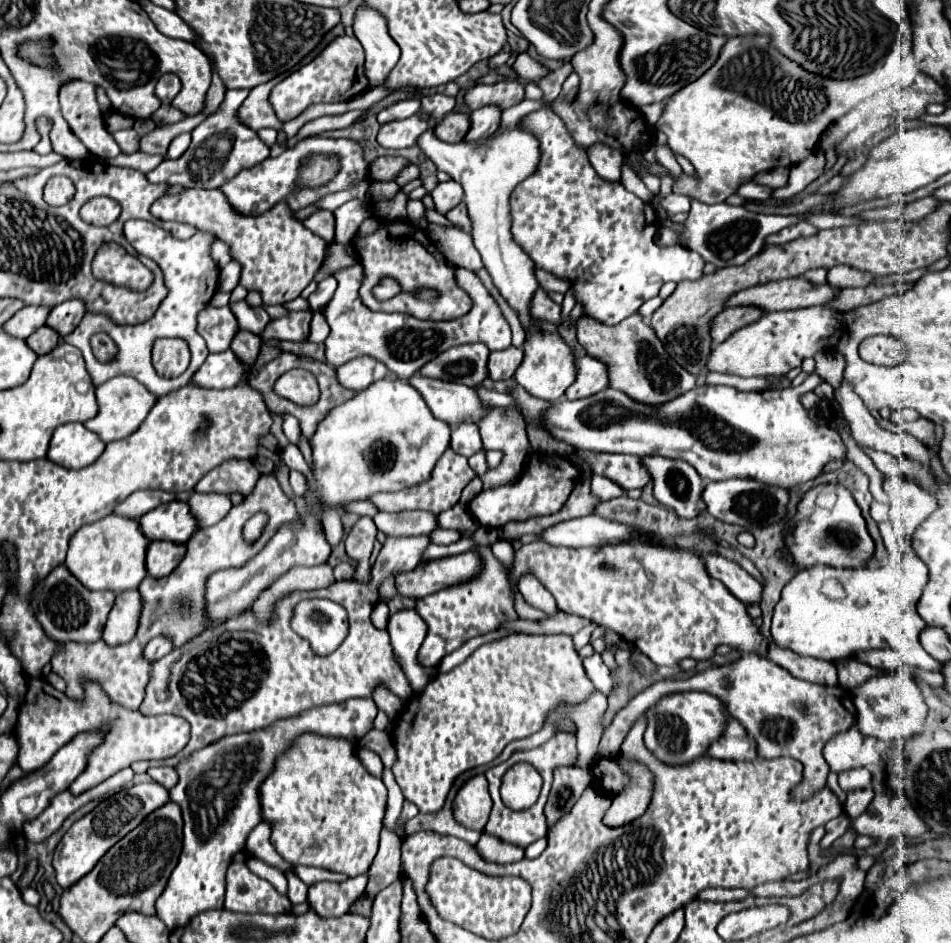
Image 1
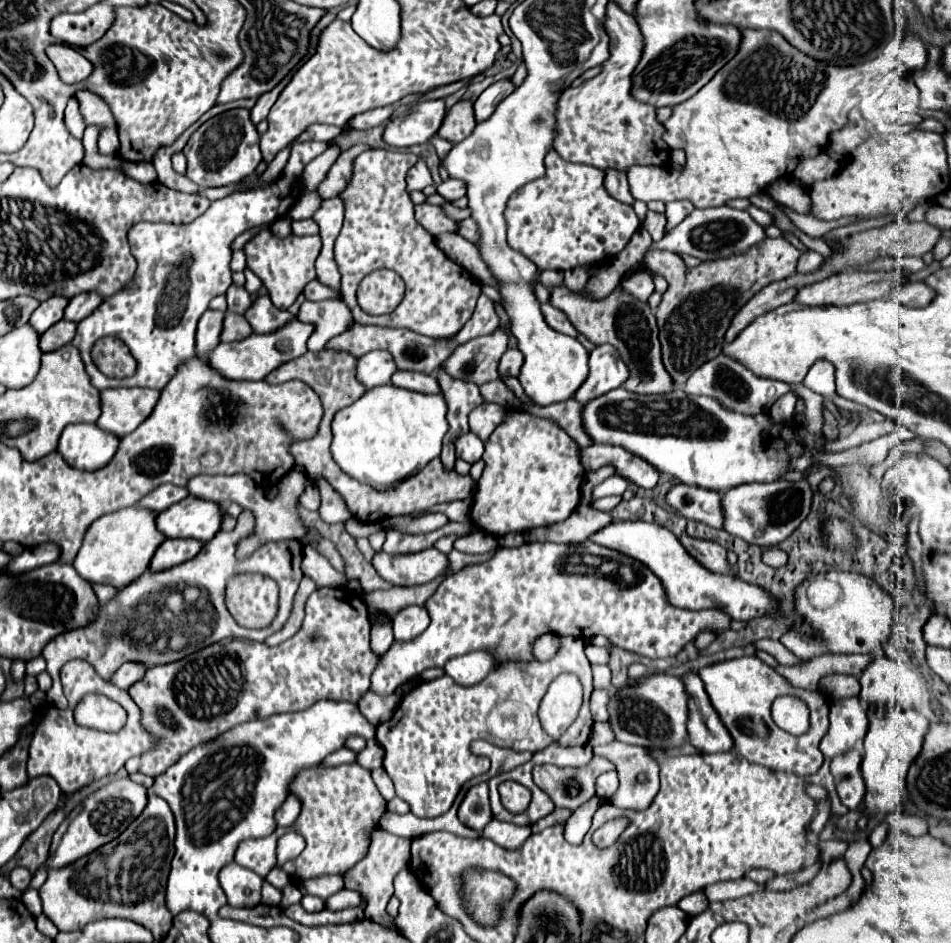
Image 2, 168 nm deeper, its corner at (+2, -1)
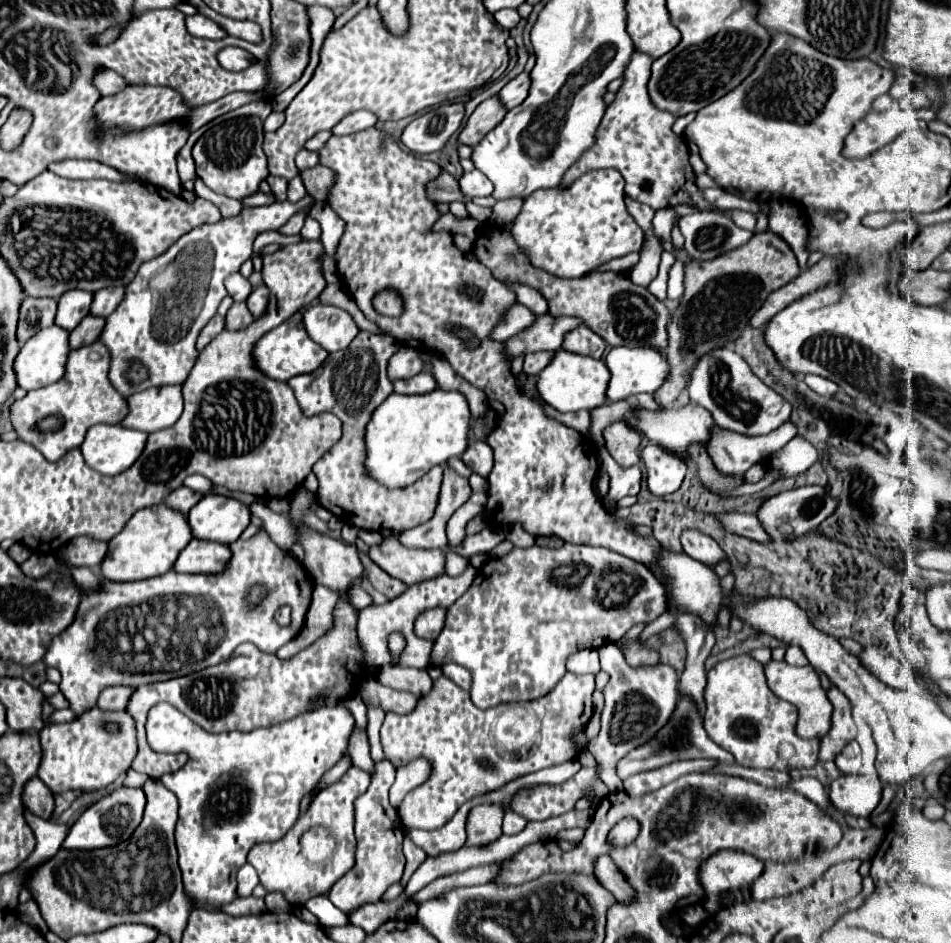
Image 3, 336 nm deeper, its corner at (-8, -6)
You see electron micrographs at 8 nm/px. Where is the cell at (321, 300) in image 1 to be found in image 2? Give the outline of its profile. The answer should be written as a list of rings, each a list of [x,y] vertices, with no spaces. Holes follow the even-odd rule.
[[[337,299],[337,301],[305,301],[297,313],[297,319],[303,323],[315,325],[315,331],[311,333],[307,347],[309,351],[321,351],[329,339],[333,339],[337,333],[343,333],[349,329],[349,325],[355,325],[355,319],[349,313],[349,307]]]

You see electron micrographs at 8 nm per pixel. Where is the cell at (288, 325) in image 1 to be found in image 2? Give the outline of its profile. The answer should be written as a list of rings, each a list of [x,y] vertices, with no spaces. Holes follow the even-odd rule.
[[[259,295],[253,301],[253,305],[245,311],[245,319],[249,321],[255,333],[271,333],[271,331],[277,331],[277,327],[285,325],[287,321],[295,319],[295,315],[291,315],[289,311],[277,309],[267,295]]]

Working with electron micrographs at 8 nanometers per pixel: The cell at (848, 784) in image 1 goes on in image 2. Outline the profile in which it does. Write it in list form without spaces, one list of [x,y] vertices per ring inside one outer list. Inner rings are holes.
[[[865,737],[853,747],[853,751],[843,753],[841,757],[833,757],[833,761],[831,761],[831,775],[833,775],[835,779],[839,779],[839,777],[843,779],[843,777],[849,777],[849,775],[859,775],[863,777],[861,761],[865,754],[864,738]]]

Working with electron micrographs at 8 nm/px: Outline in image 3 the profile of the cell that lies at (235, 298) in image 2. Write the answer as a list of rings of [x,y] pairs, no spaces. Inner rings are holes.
[[[231,274],[231,278],[227,278],[225,286],[227,286],[229,296],[231,296],[235,302],[245,302],[245,300],[249,298],[251,290],[253,290],[251,284],[249,284],[249,280],[245,280],[241,274]]]

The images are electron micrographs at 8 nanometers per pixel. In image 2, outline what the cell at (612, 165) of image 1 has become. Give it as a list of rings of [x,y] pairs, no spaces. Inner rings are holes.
[[[609,169],[605,171],[605,189],[617,199],[617,201],[623,201],[627,205],[633,205],[635,203],[635,197],[631,195],[629,191],[629,185],[627,185],[627,175],[621,173],[621,171],[615,171],[615,169]]]

